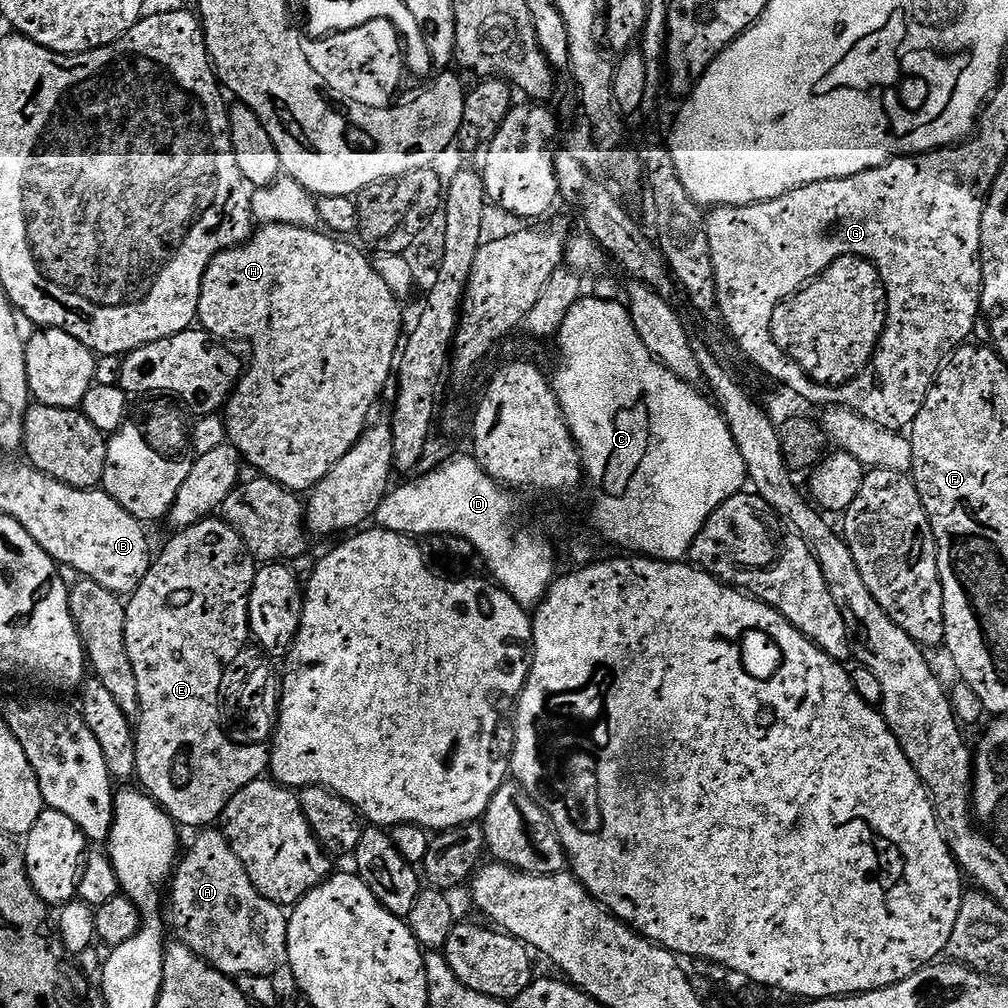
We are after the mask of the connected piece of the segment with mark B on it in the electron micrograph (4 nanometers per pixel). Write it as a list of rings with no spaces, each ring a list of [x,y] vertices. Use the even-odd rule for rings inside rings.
[[[73,488],[64,492],[64,496],[68,496],[68,507],[55,506],[52,512],[44,512],[40,504],[28,504],[20,516],[36,528],[36,540],[51,554],[57,565],[62,566],[64,561],[72,560],[72,565],[76,564],[73,573],[84,568],[81,577],[92,572],[89,581],[94,576],[100,576],[100,580],[104,580],[100,587],[112,584],[109,592],[124,598],[131,597],[154,566],[154,551],[148,542],[149,529],[105,491]]]

